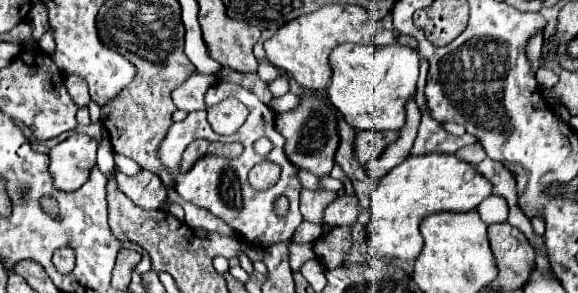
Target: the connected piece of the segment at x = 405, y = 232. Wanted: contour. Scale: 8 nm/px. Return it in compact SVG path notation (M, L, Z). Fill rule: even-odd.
M433 152L425 156L409 156L389 170L371 192L371 220L367 224L367 240L383 258L415 260L421 254L423 238L419 224L435 212L469 212L491 196L491 182L477 172L473 164L459 160L455 154Z

